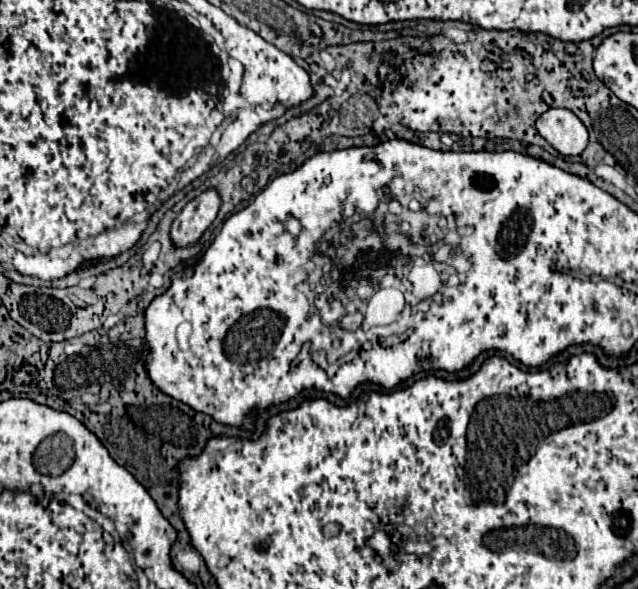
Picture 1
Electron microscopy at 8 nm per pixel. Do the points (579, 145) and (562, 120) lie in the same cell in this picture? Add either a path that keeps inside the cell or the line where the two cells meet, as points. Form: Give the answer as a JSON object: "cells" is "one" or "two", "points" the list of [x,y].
{"cells":"one","points":[[573,135]]}

